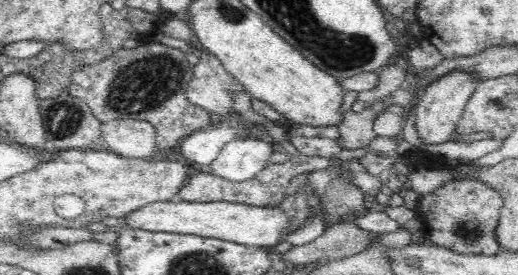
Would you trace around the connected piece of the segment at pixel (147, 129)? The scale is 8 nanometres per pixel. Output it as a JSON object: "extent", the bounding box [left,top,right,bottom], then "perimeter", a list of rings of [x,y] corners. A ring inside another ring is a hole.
{"extent":[101,119,162,159],"perimeter":[[[114,119],[101,125],[104,148],[128,159],[162,155],[156,146],[156,130],[151,123],[135,119]]]}

